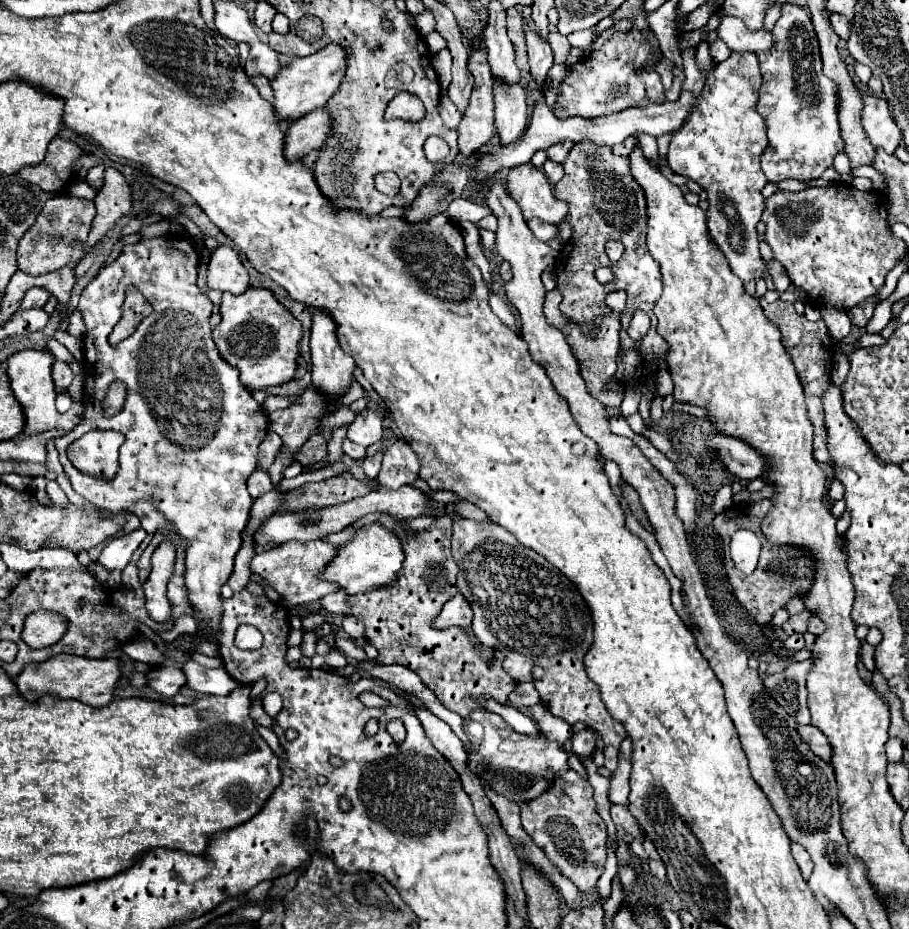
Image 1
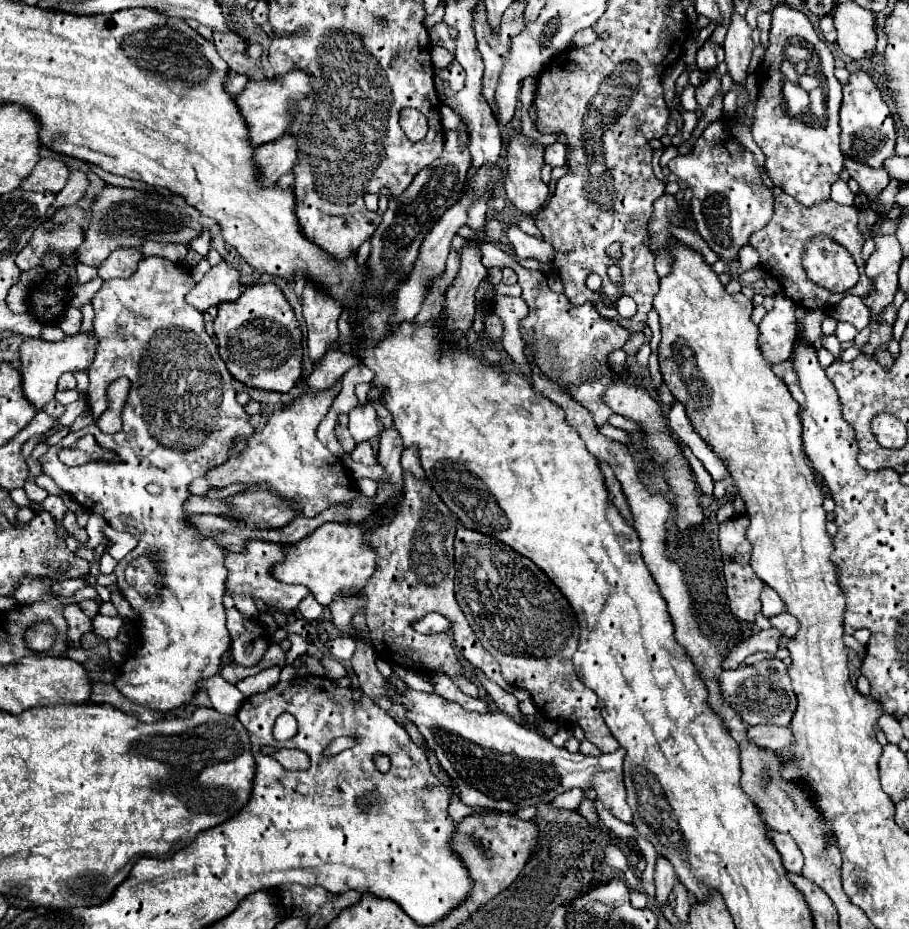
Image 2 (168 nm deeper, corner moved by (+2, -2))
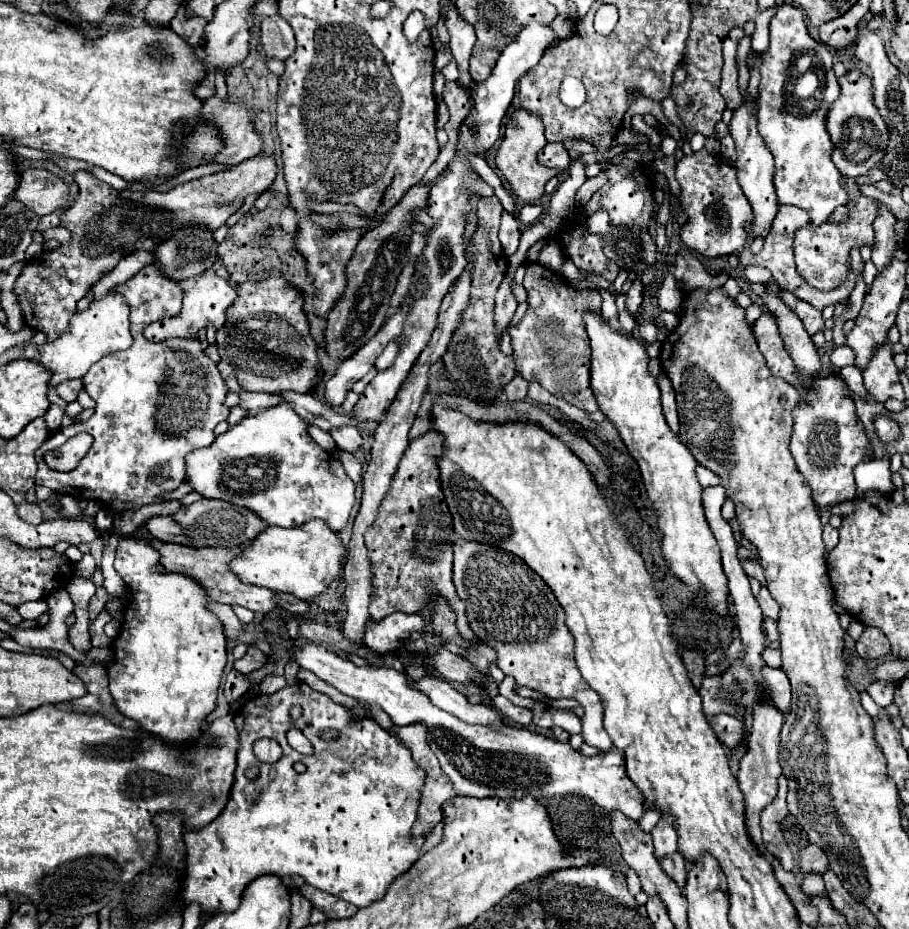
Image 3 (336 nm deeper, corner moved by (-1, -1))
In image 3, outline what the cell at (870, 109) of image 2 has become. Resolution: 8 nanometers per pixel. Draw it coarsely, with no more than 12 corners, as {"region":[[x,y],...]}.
{"region":[[853,68],[827,112],[833,162],[857,178],[885,156],[873,84]]}

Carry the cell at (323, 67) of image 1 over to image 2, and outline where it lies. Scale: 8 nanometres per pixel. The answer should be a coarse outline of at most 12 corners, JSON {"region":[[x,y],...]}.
{"region":[[290,71],[234,95],[254,147],[280,139],[310,77]]}

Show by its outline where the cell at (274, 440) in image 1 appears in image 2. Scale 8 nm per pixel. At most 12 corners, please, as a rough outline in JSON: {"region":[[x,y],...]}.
{"region":[[203,477],[194,479],[189,485],[193,495],[204,496],[210,487]]}

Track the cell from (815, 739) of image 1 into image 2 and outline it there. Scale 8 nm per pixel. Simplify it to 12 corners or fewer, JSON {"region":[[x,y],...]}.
{"region":[[760,723],[748,727],[748,741],[766,751],[792,747],[788,727]]}

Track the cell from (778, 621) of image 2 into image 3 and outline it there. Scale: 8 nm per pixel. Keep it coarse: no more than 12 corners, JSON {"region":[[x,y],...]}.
{"region":[[761,588],[759,602],[765,618],[779,618],[779,604],[767,588]]}

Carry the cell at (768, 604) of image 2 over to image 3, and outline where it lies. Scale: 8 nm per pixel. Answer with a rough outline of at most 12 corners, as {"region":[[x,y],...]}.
{"region":[[747,560],[743,564],[751,578],[765,586],[763,570],[757,562]]}

